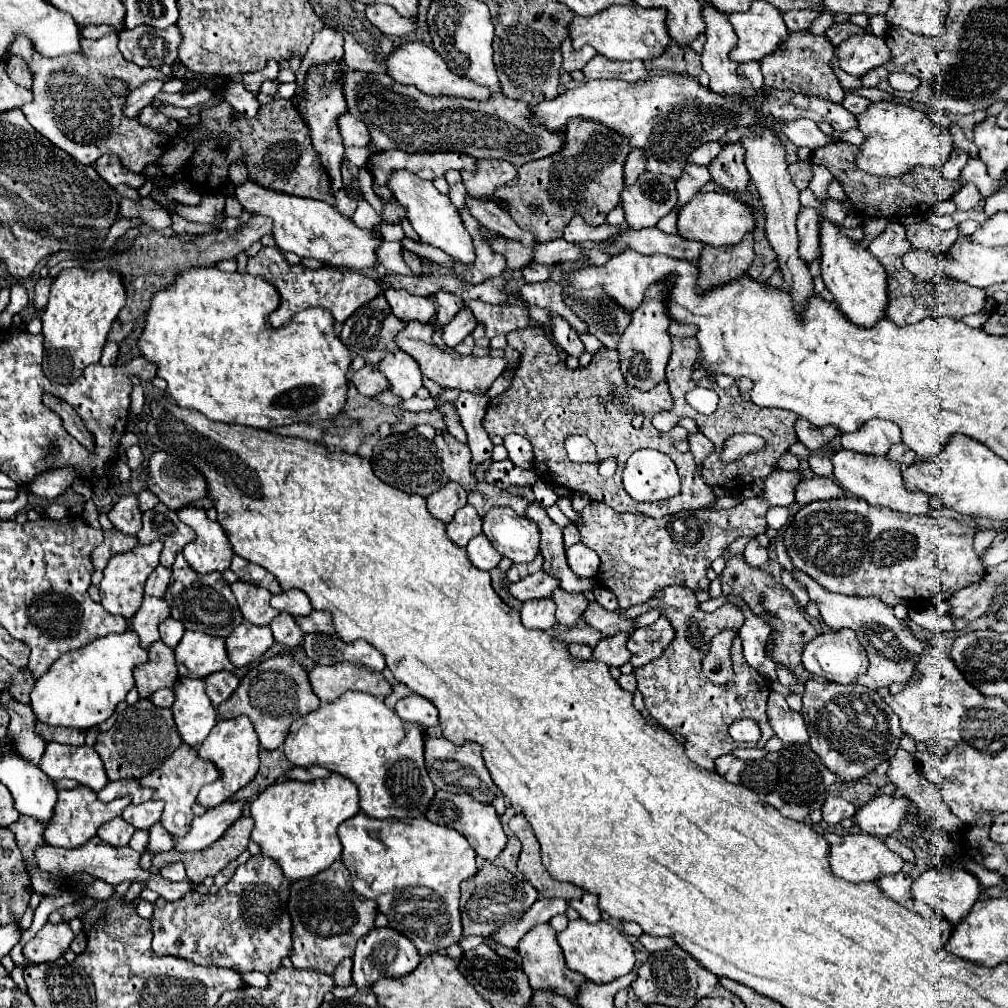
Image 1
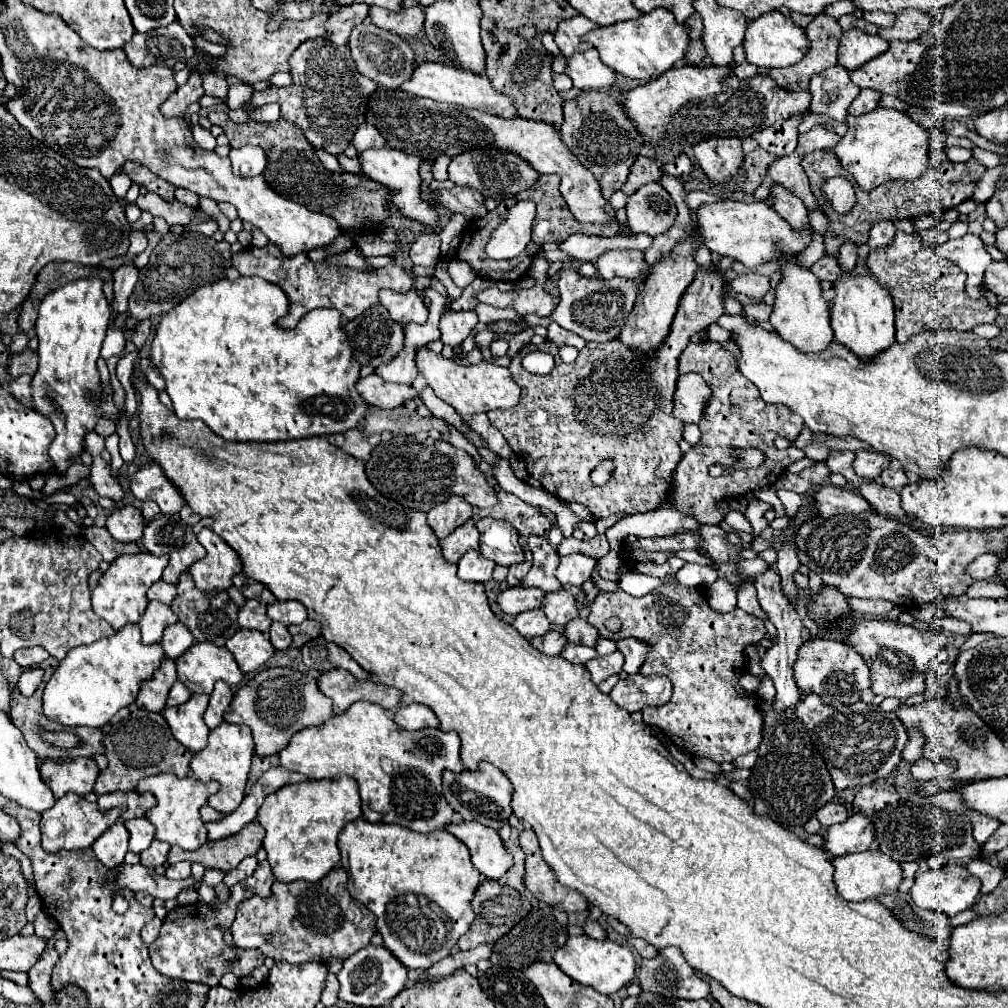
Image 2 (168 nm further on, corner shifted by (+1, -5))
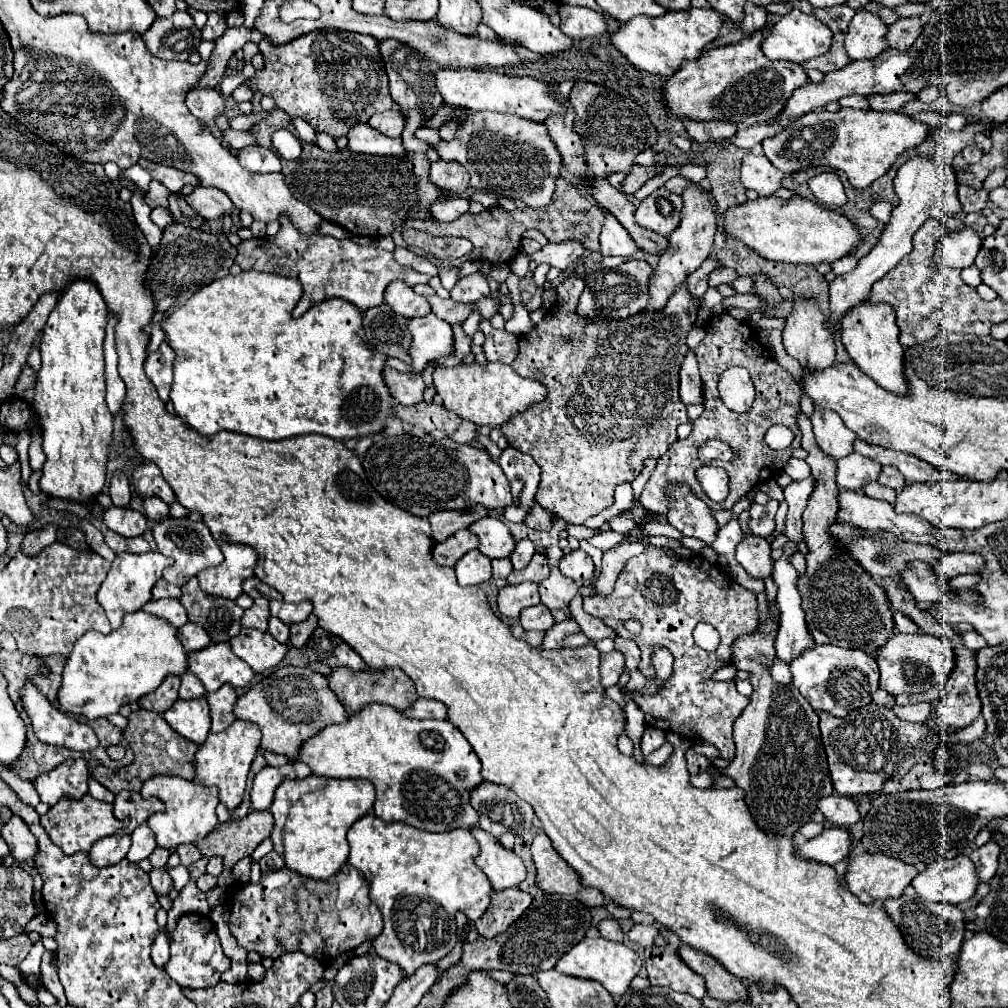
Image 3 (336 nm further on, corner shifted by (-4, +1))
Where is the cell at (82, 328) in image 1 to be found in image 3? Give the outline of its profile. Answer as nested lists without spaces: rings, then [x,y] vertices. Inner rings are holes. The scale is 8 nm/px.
[[[92,279],[72,281],[52,309],[40,339],[42,367],[36,379],[34,409],[42,425],[46,453],[40,489],[54,497],[88,501],[104,487],[112,413],[106,407],[104,383],[104,329],[108,305]]]

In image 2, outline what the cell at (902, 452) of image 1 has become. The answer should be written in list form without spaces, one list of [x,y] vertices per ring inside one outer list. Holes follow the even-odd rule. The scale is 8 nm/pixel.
[[[885,469],[881,473],[881,483],[889,489],[903,489],[909,481],[907,481],[907,475],[903,469]]]

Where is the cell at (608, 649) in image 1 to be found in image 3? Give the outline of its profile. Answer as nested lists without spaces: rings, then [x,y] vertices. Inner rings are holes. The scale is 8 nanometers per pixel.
[[[620,651],[602,653],[602,657],[600,657],[600,675],[602,675],[602,685],[604,687],[616,685],[622,671],[624,671],[624,655]]]

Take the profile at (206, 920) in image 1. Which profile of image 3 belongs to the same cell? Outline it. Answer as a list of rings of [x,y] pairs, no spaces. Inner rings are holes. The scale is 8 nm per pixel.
[[[202,913],[182,915],[172,933],[170,961],[164,965],[164,971],[170,975],[170,979],[174,979],[180,987],[190,987],[190,989],[214,987],[220,981],[220,975],[228,969],[230,969],[230,959],[224,955],[220,947],[220,939],[216,935],[212,919]]]

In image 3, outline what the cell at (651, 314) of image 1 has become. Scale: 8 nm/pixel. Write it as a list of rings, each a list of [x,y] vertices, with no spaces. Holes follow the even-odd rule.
[[[692,183],[682,193],[682,199],[684,199],[682,221],[680,221],[678,229],[668,237],[668,249],[660,255],[658,267],[654,269],[654,273],[648,281],[648,293],[650,293],[650,301],[646,305],[648,311],[660,311],[672,297],[672,291],[676,291],[676,287],[680,287],[688,279],[688,275],[694,273],[712,251],[718,221],[716,221],[716,213],[710,203],[708,191],[704,191],[700,183]]]

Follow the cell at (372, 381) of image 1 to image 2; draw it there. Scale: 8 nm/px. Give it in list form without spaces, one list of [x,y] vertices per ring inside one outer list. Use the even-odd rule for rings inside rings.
[[[369,375],[359,379],[357,391],[363,395],[363,399],[369,405],[381,407],[381,409],[395,409],[405,405],[409,399],[415,399],[417,391],[411,385],[397,385],[397,383],[387,383],[379,375]]]

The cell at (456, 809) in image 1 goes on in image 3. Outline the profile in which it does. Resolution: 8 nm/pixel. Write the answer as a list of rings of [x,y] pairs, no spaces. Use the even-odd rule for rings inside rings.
[[[472,827],[470,831],[480,845],[476,865],[486,873],[492,887],[518,887],[526,877],[526,869],[524,863],[514,855],[514,851],[504,849],[504,845],[500,845],[496,837],[492,837],[488,831],[482,831],[480,827]]]

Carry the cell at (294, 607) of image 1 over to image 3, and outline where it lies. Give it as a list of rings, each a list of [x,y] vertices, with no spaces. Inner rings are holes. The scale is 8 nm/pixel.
[[[270,601],[270,615],[282,619],[284,623],[300,623],[308,619],[312,613],[312,603],[302,601],[302,603],[286,603],[286,601]]]

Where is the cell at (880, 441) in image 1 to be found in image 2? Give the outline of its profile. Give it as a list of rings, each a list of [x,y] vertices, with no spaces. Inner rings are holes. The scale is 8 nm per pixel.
[[[857,451],[855,453],[855,461],[853,461],[853,469],[865,481],[873,481],[873,479],[877,479],[881,475],[883,469],[889,467],[889,461],[891,461],[891,457],[883,455],[883,453]]]

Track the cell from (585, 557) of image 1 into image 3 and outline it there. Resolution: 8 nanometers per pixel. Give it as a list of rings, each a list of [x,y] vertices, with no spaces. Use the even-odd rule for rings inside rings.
[[[576,549],[560,559],[560,571],[562,575],[574,579],[578,585],[586,585],[594,577],[594,561],[588,553]]]

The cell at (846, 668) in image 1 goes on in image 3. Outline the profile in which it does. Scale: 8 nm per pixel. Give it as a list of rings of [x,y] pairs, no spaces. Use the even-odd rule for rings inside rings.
[[[814,645],[812,649],[802,651],[802,655],[790,663],[790,671],[792,683],[812,703],[812,709],[828,711],[836,717],[844,717],[848,711],[868,705],[880,679],[874,657],[860,649],[842,649],[836,645]]]

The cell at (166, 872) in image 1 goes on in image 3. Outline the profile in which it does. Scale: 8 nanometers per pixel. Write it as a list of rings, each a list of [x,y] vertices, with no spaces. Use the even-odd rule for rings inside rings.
[[[180,845],[176,851],[178,851],[178,855],[180,855],[180,863],[186,865],[186,867],[190,867],[192,863],[196,863],[196,861],[202,857],[200,851],[198,851],[194,845]]]

